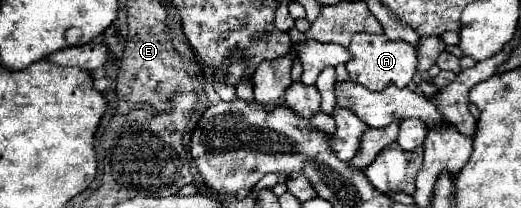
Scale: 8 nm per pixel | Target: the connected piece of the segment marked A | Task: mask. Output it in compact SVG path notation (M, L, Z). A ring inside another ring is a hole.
M356 33L348 47L352 59L346 63L350 79L370 91L386 89L386 85L406 87L416 73L416 49L406 41L390 41L384 35Z

